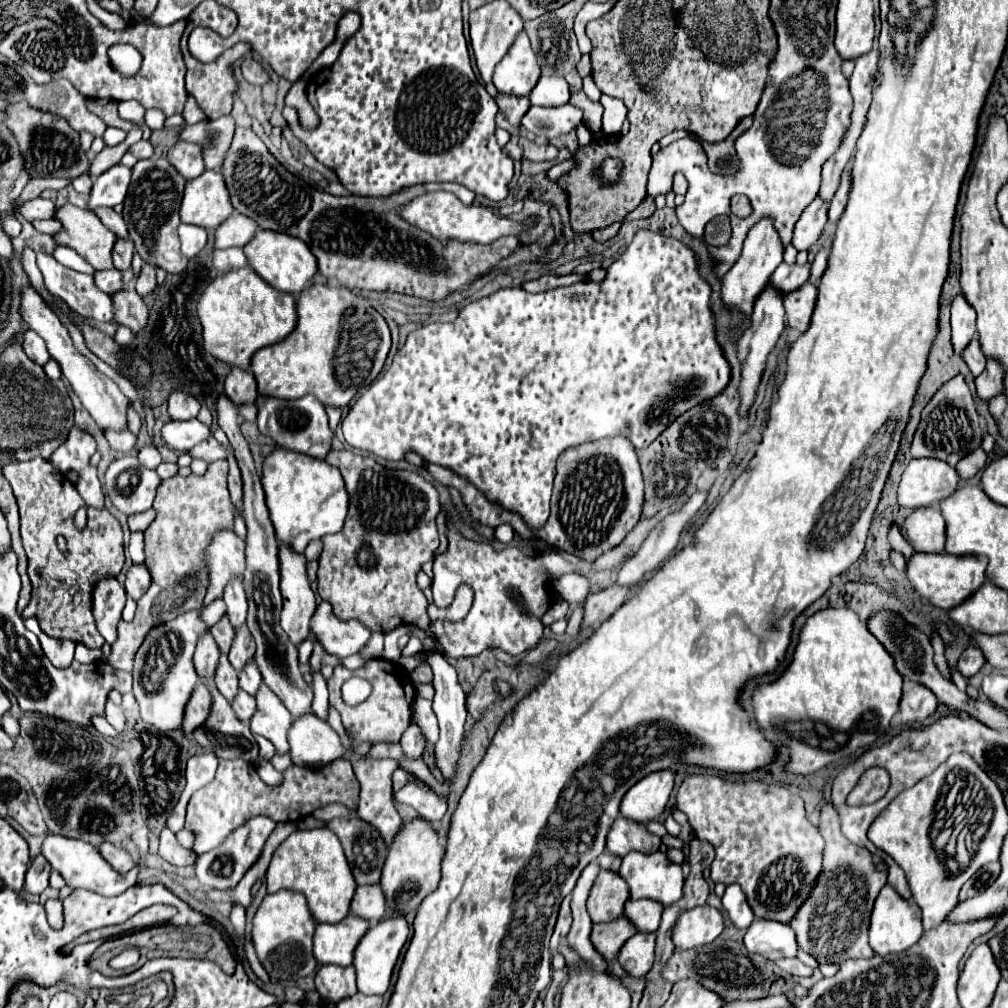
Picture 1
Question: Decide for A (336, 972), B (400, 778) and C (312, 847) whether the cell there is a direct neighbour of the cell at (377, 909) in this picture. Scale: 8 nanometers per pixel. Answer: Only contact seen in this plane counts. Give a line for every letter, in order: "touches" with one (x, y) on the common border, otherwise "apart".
A: apart
B: apart
C: touches (352, 898)

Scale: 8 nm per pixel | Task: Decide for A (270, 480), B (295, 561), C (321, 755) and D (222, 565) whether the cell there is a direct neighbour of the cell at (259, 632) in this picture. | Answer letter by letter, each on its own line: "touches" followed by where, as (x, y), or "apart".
A: touches (268, 509)
B: touches (281, 599)
C: touches (303, 715)
D: touches (237, 577)

